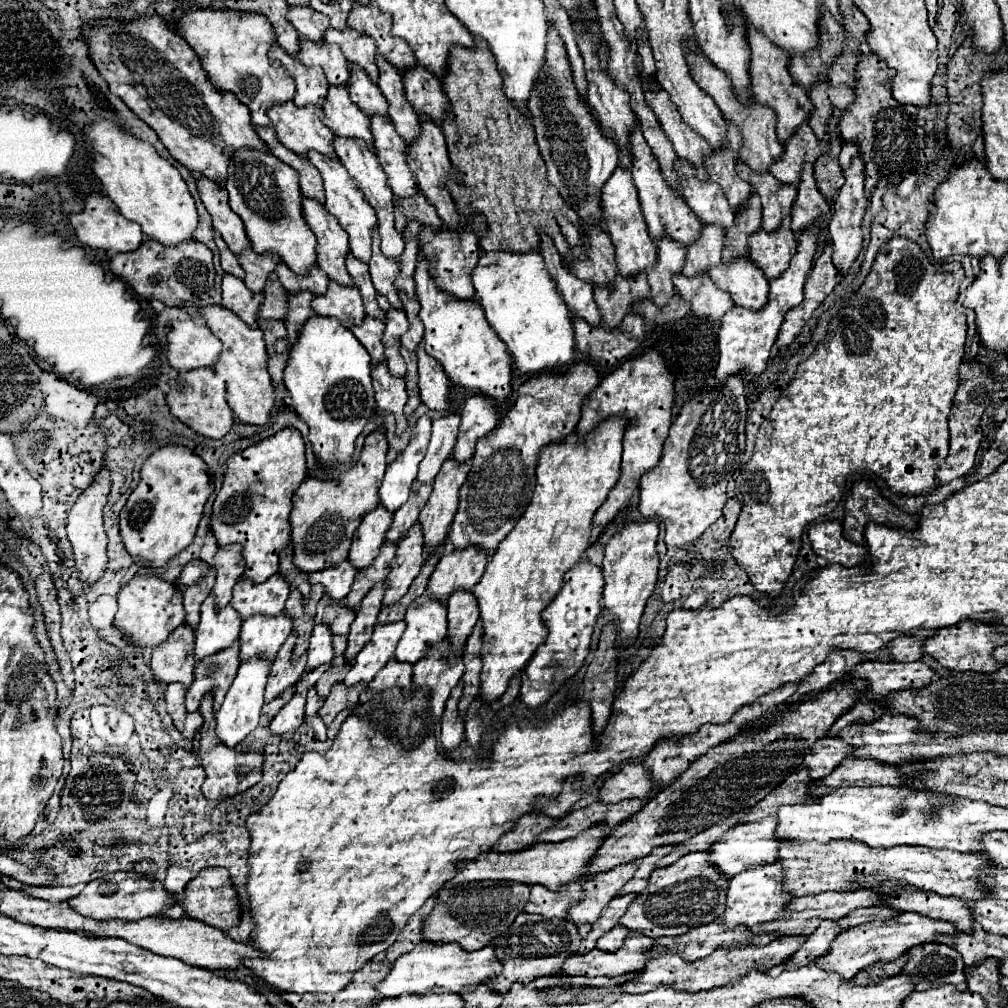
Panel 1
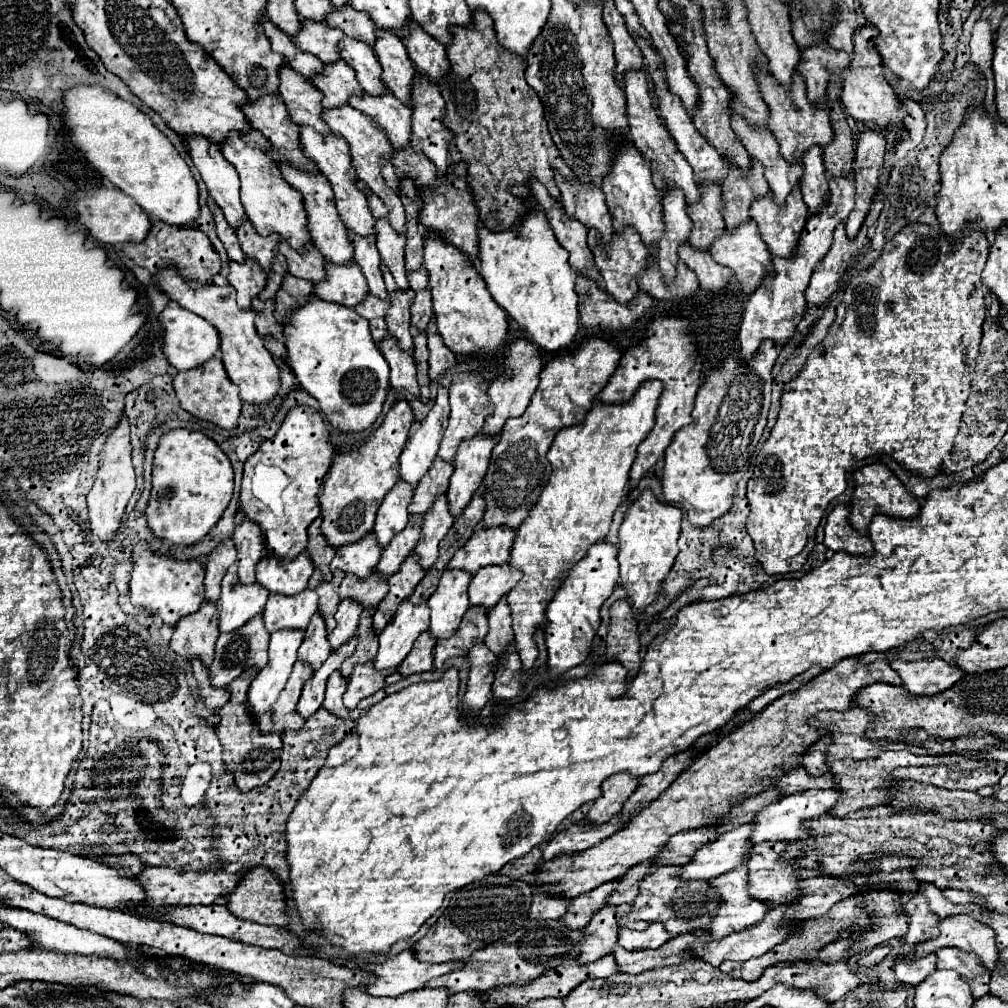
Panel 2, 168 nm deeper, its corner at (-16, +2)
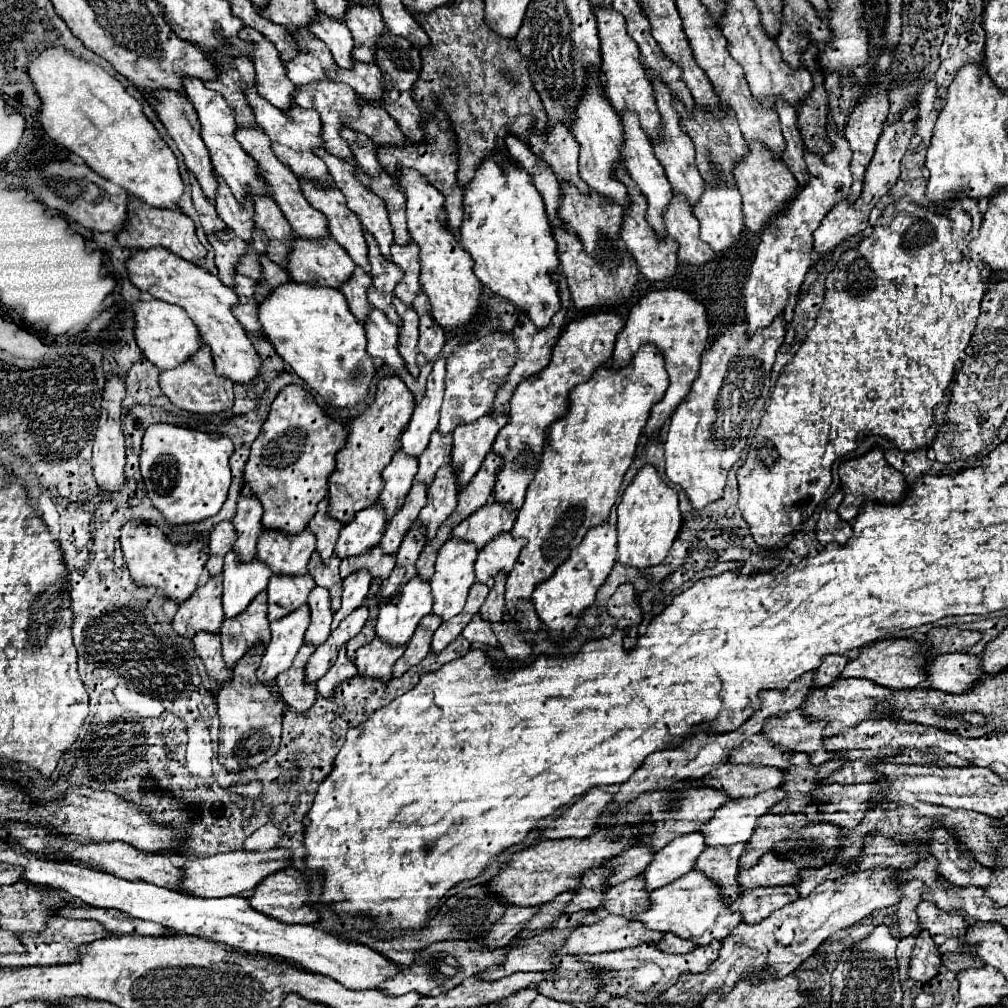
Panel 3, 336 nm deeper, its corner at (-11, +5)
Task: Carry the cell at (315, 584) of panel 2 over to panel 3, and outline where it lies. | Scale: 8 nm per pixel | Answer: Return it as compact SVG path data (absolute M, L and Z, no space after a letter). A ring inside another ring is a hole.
M317 553L311 555L309 561L309 573L313 581L329 591L331 597L331 611L335 613L341 607L341 577L339 577L339 559L333 555L327 565L321 563L321 557Z

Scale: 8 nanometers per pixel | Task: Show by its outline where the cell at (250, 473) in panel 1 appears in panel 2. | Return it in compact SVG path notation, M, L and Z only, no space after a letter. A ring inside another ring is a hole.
M298 404L288 412L288 416L280 424L276 436L262 442L258 452L246 460L242 490L240 490L240 504L244 508L244 516L250 518L252 522L260 524L260 528L264 528L266 546L280 560L292 560L304 550L306 540L308 540L306 530L320 516L318 492L320 492L326 472L332 466L332 458L334 458L334 448L330 444L330 432L328 432L322 416L314 408Z

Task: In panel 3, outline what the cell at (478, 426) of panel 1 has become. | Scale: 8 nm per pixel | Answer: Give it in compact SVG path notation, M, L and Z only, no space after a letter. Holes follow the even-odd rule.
M557 273L555 279L557 279L559 289L561 289L559 295L561 295L561 305L563 305L563 307L561 307L561 311L553 317L553 323L551 323L549 327L545 327L545 329L535 329L535 325L531 323L531 319L527 319L525 313L519 313L517 325L513 327L513 337L515 337L515 345L517 345L517 359L515 359L515 365L511 367L511 371L509 371L509 375L507 375L507 381L505 381L505 383L497 389L497 393L495 393L495 405L493 405L493 413L491 413L493 417L505 415L505 405L509 403L509 399L511 399L513 391L517 389L517 385L519 385L521 381L537 375L541 369L545 369L547 363L549 363L549 359L551 359L551 349L553 349L553 345L555 345L555 341L557 341L557 337L559 337L559 331L561 331L561 325L563 325L563 319L565 319L565 311L567 311L567 307L569 307L567 283L563 283L563 275L561 275L561 273Z

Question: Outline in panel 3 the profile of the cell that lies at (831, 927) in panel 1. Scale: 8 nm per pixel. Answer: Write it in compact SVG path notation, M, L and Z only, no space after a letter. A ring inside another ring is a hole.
M921 901L917 907L917 915L919 915L919 927L931 933L935 945L943 945L951 935L963 935L963 931L967 929L963 913L941 911L931 901Z

